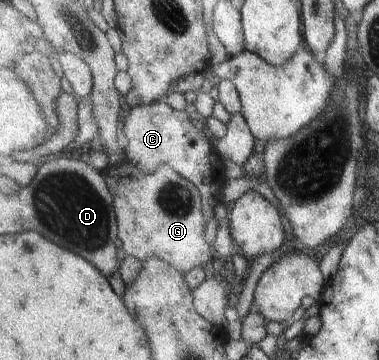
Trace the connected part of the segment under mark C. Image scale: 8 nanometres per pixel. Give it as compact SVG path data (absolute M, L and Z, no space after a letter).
M168 102L128 108L124 124L129 143L126 147L128 158L142 165L145 171L153 173L163 164L172 165L182 176L188 177L202 193L205 215L208 220L214 216L216 206L222 202L222 192L227 183L227 166L211 139L192 124L186 111L176 110Z

